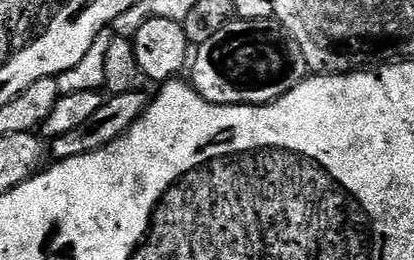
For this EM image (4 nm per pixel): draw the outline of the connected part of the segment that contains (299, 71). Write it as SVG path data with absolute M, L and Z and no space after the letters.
M274 20L230 22L217 36L198 46L189 66L189 81L199 95L222 106L267 106L297 88L308 74L301 48Z

